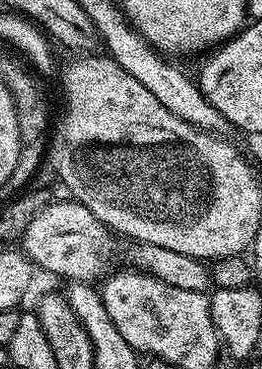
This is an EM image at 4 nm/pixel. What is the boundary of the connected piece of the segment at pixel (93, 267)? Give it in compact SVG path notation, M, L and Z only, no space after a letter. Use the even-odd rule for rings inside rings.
M51 201L44 210L36 213L36 217L32 217L32 225L28 225L22 235L20 247L35 268L42 270L43 267L65 281L93 284L114 267L114 239L115 232L105 227L83 203Z

